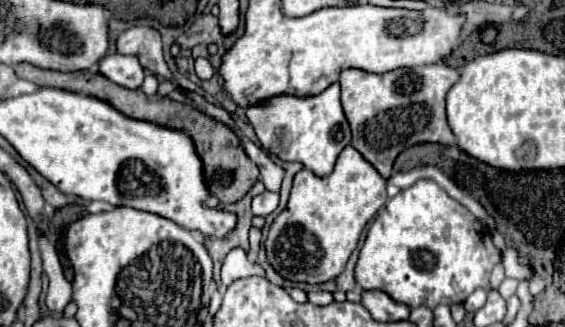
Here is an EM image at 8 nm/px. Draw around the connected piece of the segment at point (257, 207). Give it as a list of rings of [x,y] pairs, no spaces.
[[[263,191],[261,195],[255,195],[253,201],[251,201],[251,211],[255,215],[261,215],[261,217],[267,217],[271,211],[275,211],[279,203],[279,193],[273,193],[273,191]]]

